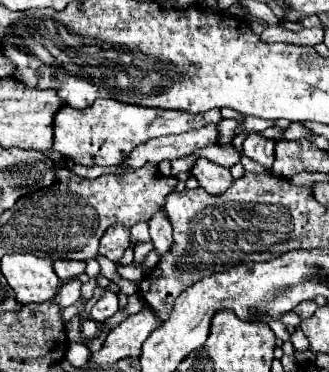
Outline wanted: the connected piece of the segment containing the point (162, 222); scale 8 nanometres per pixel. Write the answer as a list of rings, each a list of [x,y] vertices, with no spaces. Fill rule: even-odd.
[[[160,210],[158,214],[154,214],[150,218],[148,224],[150,224],[150,236],[152,236],[154,250],[158,252],[158,256],[164,256],[172,246],[172,226],[170,226],[166,214]]]

